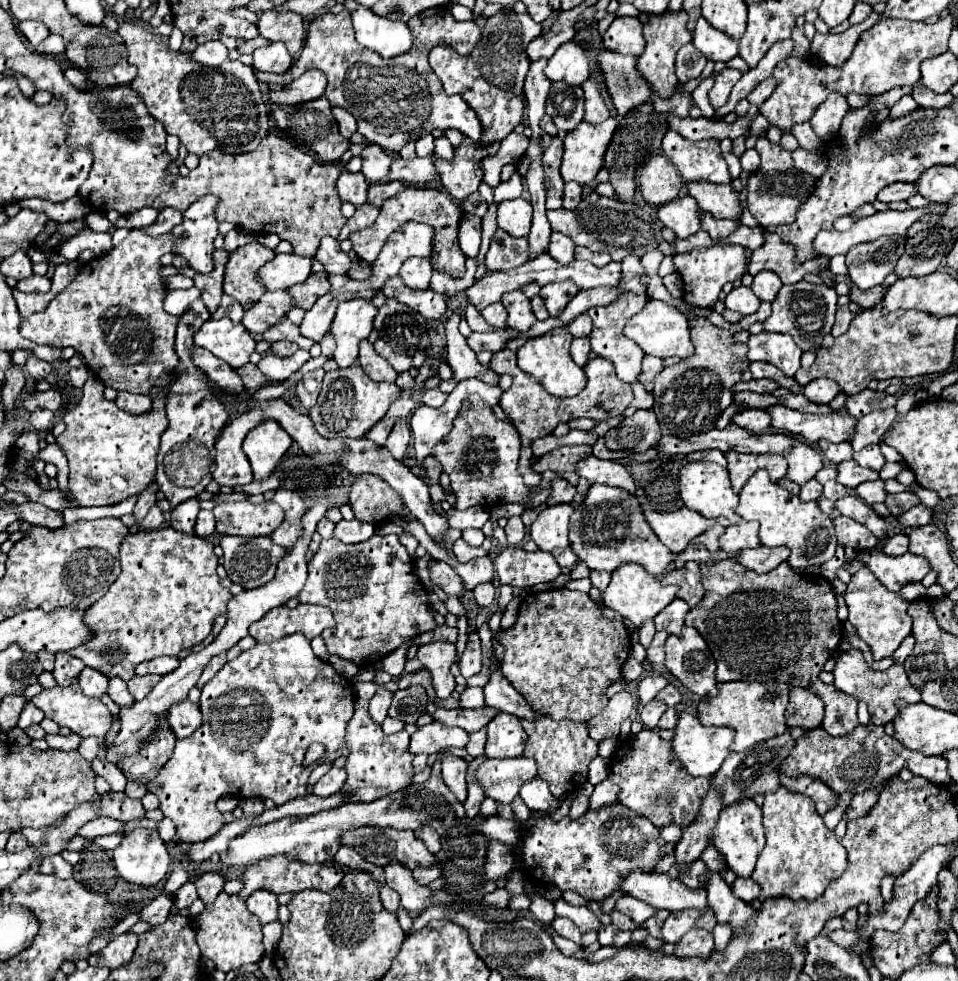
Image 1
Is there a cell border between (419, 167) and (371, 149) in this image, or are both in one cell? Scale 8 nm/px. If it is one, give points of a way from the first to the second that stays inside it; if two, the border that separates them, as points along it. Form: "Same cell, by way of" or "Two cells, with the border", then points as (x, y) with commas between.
Two cells, with the border (367, 181), (378, 181), (381, 179), (388, 178), (391, 165), (393, 164), (394, 156)

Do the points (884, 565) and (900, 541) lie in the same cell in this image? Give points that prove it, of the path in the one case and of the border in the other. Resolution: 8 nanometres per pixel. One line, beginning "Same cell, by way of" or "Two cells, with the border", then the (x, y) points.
Two cells, with the border (879, 547), (879, 549), (882, 549), (882, 552), (885, 552), (887, 555), (893, 557), (906, 554), (906, 552), (909, 551)

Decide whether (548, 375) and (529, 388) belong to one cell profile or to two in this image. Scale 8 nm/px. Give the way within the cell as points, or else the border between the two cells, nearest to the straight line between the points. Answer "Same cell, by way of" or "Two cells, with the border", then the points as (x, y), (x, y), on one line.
Two cells, with the border (517, 352), (518, 366), (527, 375), (534, 376), (554, 396), (572, 397), (578, 395), (587, 384), (584, 369)

